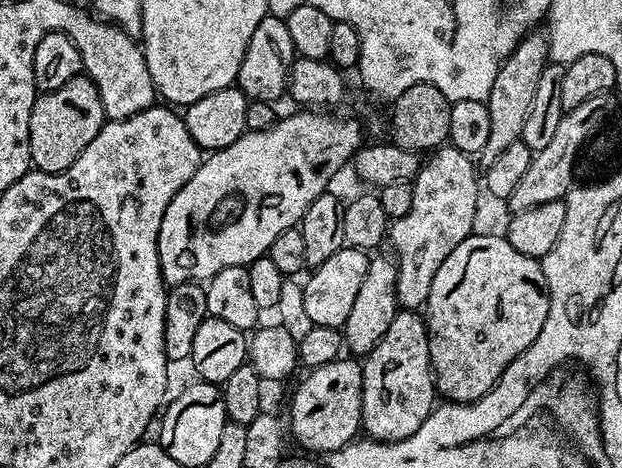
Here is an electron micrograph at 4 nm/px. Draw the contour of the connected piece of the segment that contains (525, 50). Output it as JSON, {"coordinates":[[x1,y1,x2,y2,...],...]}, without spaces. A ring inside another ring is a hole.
{"coordinates":[[532,31,523,36,521,42,503,60,502,67,497,71,496,80,492,83,489,97,484,101,491,126,488,128,488,138,484,148,476,156,477,166,481,170,489,168,504,149,508,149,513,141,521,138,528,109,531,108,532,98,535,97,536,85,539,84,539,77,543,73,549,55,547,38]]}

